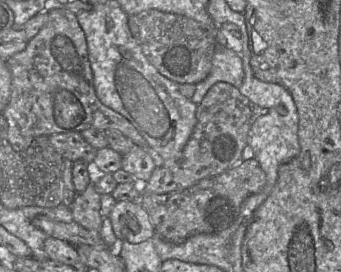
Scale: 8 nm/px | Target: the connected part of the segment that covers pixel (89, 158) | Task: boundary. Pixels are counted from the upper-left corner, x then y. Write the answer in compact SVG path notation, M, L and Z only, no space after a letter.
M80 132L53 134L49 136L49 141L63 158L73 162L82 160L91 164L98 150L90 145Z

